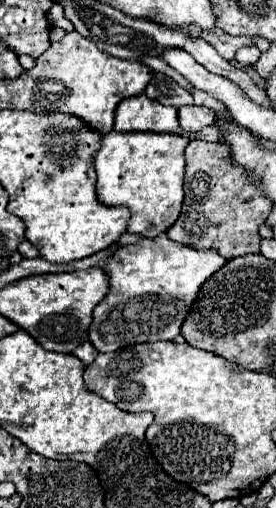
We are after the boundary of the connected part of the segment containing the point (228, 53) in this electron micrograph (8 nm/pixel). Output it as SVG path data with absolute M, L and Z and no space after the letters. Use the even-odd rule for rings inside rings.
M221 29L213 31L213 35L205 35L205 33L203 33L203 37L205 37L209 43L213 43L213 47L217 49L217 53L219 53L223 59L227 59L227 61L233 61L235 53L237 53L241 47L253 45L251 37L233 37L233 35L229 35L229 33L221 31Z

